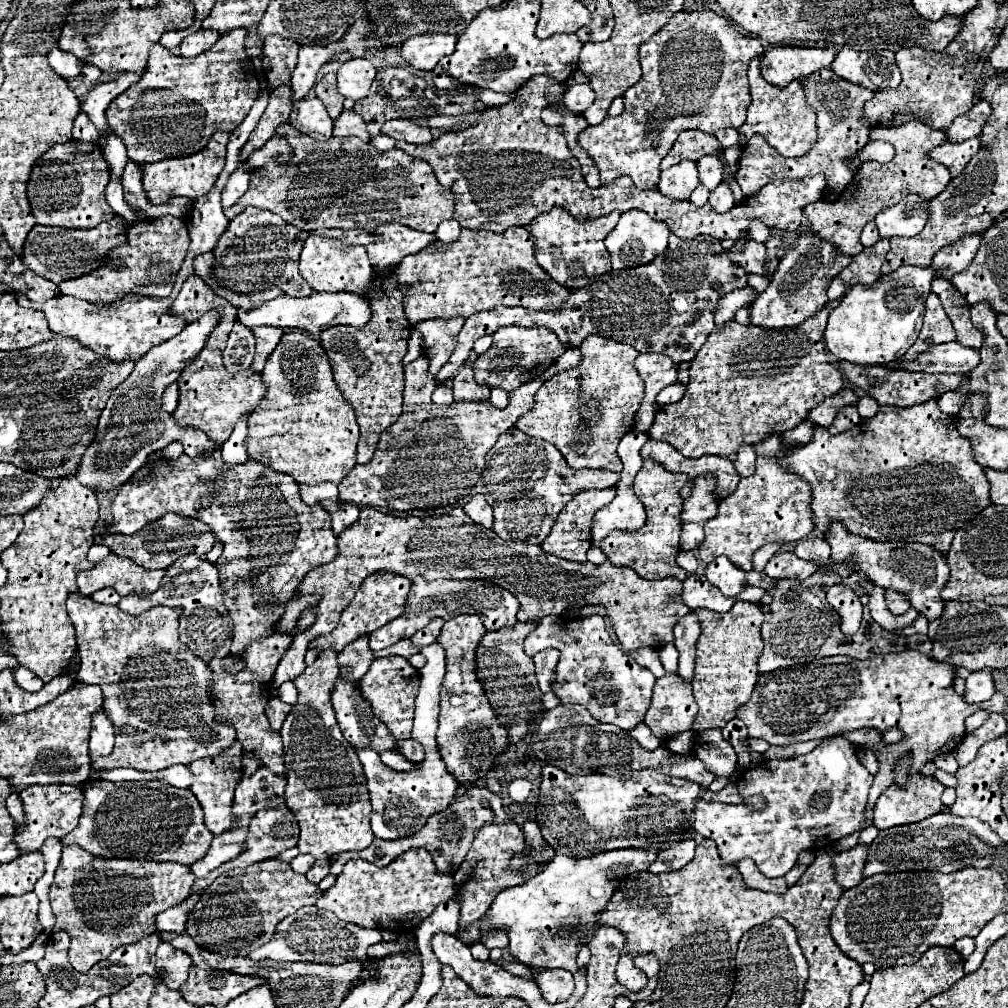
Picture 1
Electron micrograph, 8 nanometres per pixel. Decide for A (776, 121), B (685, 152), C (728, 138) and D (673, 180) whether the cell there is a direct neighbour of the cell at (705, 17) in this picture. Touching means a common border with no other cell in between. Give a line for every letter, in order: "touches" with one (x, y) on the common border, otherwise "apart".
A: touches (749, 89)
B: touches (677, 137)
C: touches (726, 128)
D: touches (658, 179)

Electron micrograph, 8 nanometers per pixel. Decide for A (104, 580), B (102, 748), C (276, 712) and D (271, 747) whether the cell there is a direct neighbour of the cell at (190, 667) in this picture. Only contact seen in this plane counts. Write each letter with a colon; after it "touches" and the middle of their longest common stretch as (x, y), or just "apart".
A: touches (84, 594)
B: touches (114, 735)
C: apart
D: touches (212, 705)

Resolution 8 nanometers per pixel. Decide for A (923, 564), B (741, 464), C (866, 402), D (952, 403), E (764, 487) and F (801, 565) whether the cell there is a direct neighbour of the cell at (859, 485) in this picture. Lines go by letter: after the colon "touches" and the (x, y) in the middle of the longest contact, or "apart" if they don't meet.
A: touches (880, 539)
B: touches (753, 449)
C: touches (872, 416)
D: touches (943, 411)
E: touches (799, 476)
F: apart

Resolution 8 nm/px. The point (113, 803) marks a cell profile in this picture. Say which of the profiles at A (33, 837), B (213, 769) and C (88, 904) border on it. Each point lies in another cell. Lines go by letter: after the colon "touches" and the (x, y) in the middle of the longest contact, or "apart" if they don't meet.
A: touches (79, 815)
B: touches (202, 811)
C: touches (125, 858)

